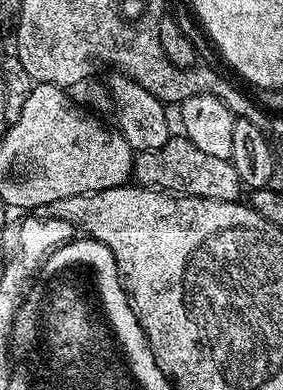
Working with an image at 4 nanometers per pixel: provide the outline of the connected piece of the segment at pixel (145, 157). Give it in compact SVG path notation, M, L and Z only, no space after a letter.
M181 134L171 135L170 140L156 150L137 153L132 176L143 188L156 188L179 196L195 196L209 200L238 200L241 192L244 192L240 174L236 174L234 165L229 160L204 154L204 150L192 146L192 142Z

